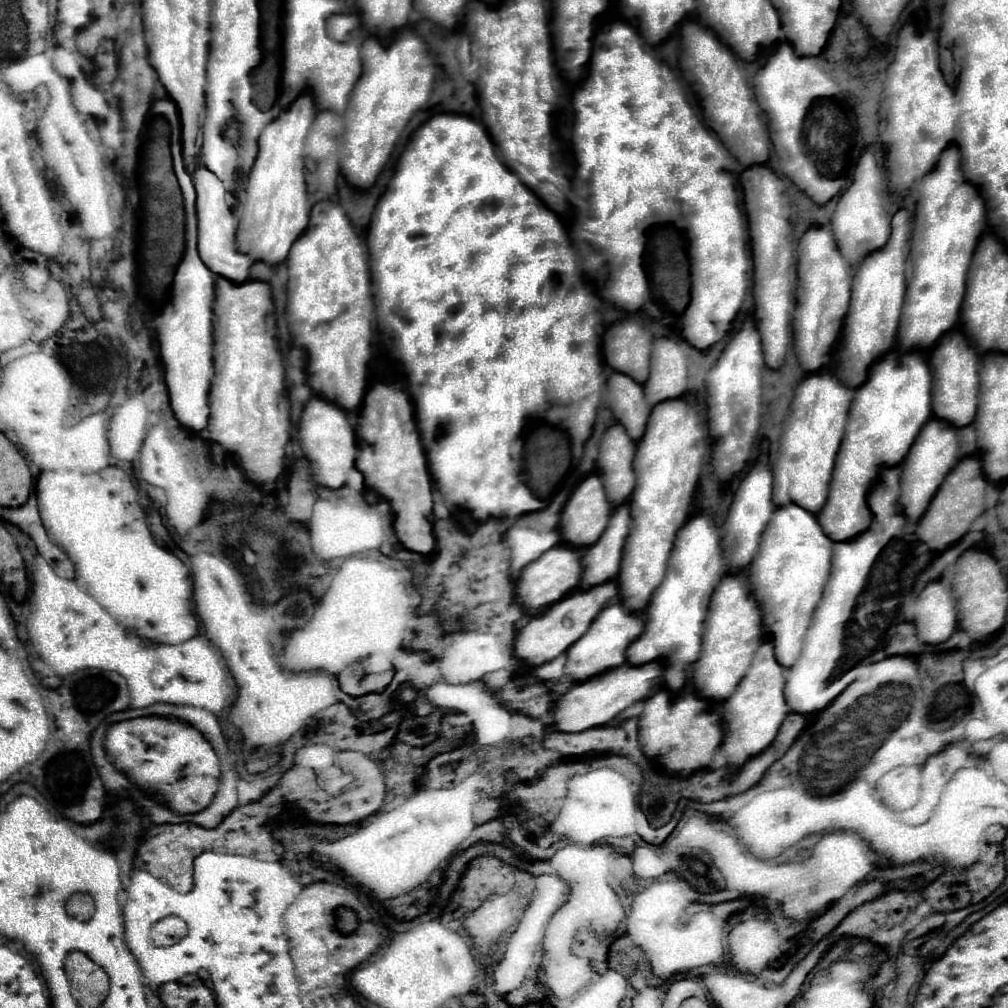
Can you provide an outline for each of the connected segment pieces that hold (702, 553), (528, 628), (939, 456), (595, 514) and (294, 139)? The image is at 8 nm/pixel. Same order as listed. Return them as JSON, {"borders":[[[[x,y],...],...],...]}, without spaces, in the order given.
{"borders":[[[[699,513],[691,517],[675,537],[675,547],[667,563],[665,579],[645,609],[643,617],[647,617],[647,625],[639,635],[639,641],[627,649],[627,663],[643,665],[643,661],[655,661],[655,657],[667,657],[667,673],[663,673],[663,685],[667,685],[667,689],[687,689],[687,669],[699,659],[703,621],[707,615],[709,599],[723,575],[725,565],[721,559],[717,527],[707,513]]],[[[603,583],[589,591],[575,591],[567,597],[563,597],[559,603],[545,609],[539,617],[531,617],[523,629],[519,629],[519,637],[515,637],[515,653],[519,653],[519,661],[523,661],[525,667],[535,669],[543,663],[549,663],[557,659],[561,653],[565,653],[591,625],[595,615],[601,611],[603,603],[617,595],[617,583]]],[[[931,419],[915,439],[909,455],[903,461],[903,477],[901,477],[901,497],[899,505],[903,509],[903,515],[909,521],[919,521],[925,513],[927,505],[931,503],[933,495],[937,493],[939,485],[947,477],[947,473],[957,465],[959,461],[959,445],[955,437],[955,427],[951,427],[945,421]]],[[[589,475],[575,489],[575,493],[571,495],[561,513],[559,533],[563,543],[571,547],[595,545],[603,529],[607,527],[609,517],[611,517],[611,505],[607,503],[601,477]]],[[[301,95],[287,111],[283,111],[259,137],[259,155],[247,177],[247,199],[241,209],[239,239],[245,253],[253,261],[263,261],[271,267],[287,259],[291,245],[309,225],[309,203],[303,167],[303,141],[311,121],[315,119],[315,103],[309,95]]]]}

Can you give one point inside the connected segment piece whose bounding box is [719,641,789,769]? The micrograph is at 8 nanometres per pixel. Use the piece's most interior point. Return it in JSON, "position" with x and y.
{"position":[751,716]}

